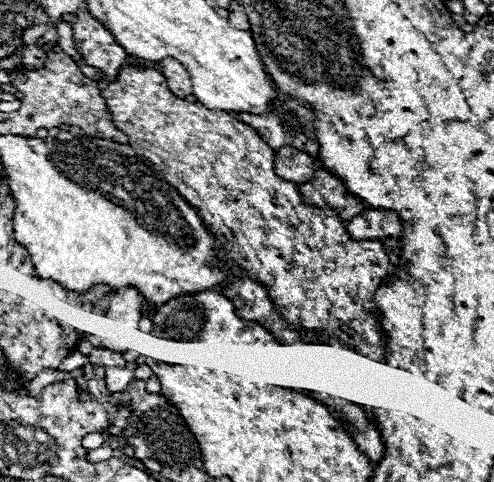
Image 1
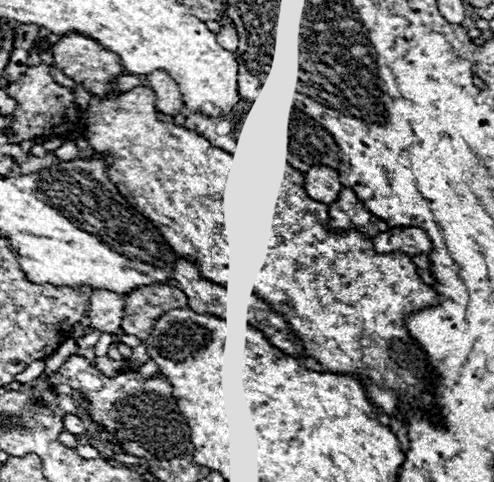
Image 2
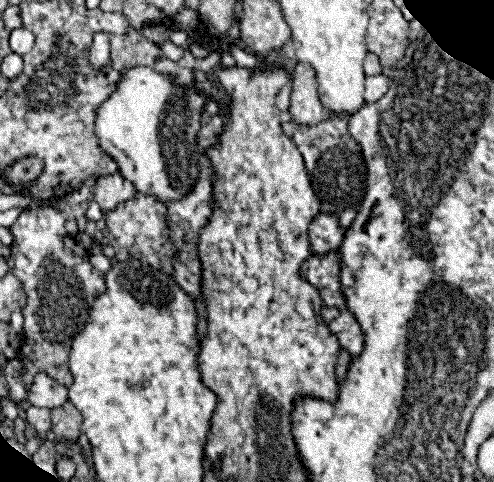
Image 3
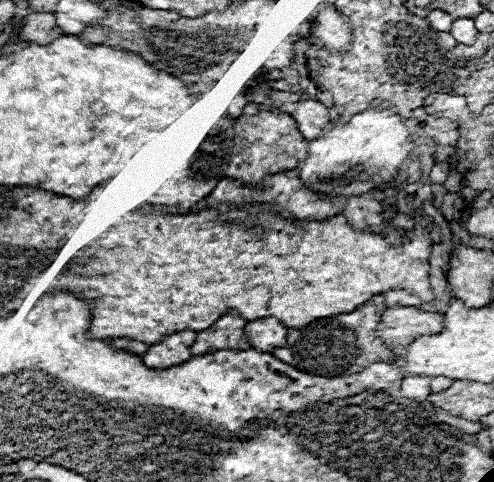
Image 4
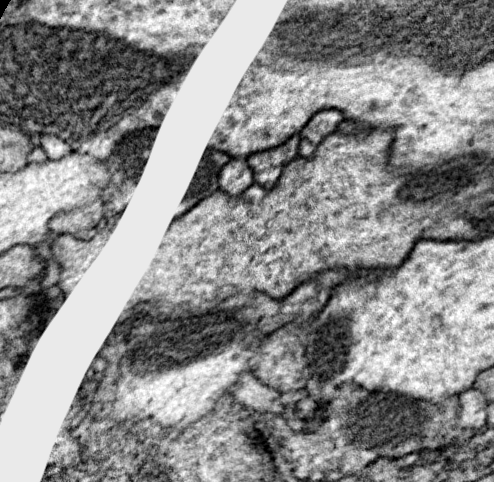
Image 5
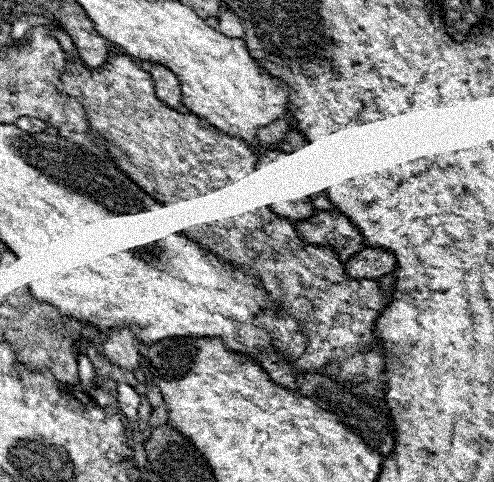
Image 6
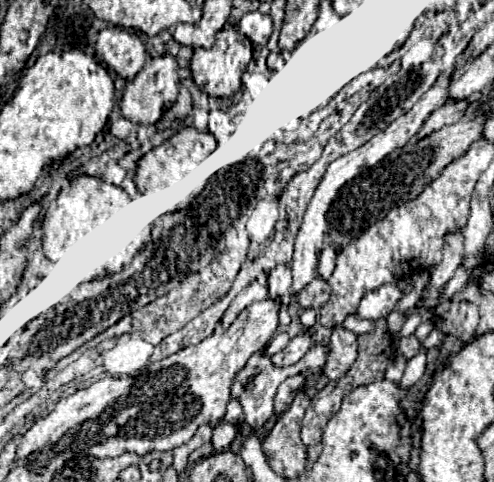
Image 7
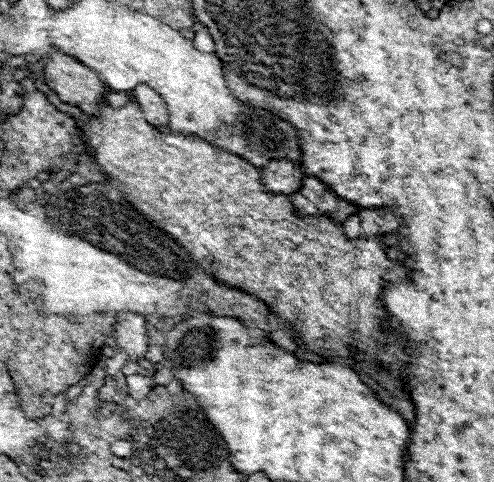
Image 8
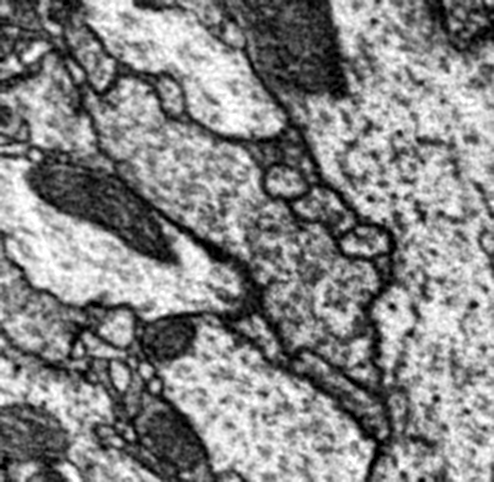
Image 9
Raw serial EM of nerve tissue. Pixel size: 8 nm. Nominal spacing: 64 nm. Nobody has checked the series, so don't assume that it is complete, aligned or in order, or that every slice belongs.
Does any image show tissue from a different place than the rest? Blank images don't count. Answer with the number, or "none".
7

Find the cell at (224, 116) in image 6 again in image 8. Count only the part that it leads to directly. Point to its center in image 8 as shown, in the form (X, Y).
(127, 50)

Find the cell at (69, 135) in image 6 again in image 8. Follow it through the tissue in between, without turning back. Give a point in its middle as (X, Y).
(43, 138)

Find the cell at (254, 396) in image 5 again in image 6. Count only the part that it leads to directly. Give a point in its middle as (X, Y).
(122, 351)

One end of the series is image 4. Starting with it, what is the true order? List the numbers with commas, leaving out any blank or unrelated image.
4, 3, 5, 2, 8, 1, 9, 6

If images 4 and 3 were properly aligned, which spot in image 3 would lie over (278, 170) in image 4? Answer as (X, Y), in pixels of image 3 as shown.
(166, 221)

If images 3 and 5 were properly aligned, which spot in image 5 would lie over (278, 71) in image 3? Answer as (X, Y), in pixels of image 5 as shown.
(61, 244)

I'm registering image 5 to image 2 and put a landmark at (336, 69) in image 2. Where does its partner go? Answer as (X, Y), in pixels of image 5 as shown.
(107, 78)

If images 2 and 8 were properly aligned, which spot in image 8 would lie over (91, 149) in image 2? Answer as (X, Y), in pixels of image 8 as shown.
(103, 170)

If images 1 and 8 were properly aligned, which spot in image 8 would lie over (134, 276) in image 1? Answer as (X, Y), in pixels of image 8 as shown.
(136, 308)

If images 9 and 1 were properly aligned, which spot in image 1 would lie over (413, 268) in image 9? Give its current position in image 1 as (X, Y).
(419, 251)

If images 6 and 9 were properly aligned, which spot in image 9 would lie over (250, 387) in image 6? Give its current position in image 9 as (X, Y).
(243, 366)

